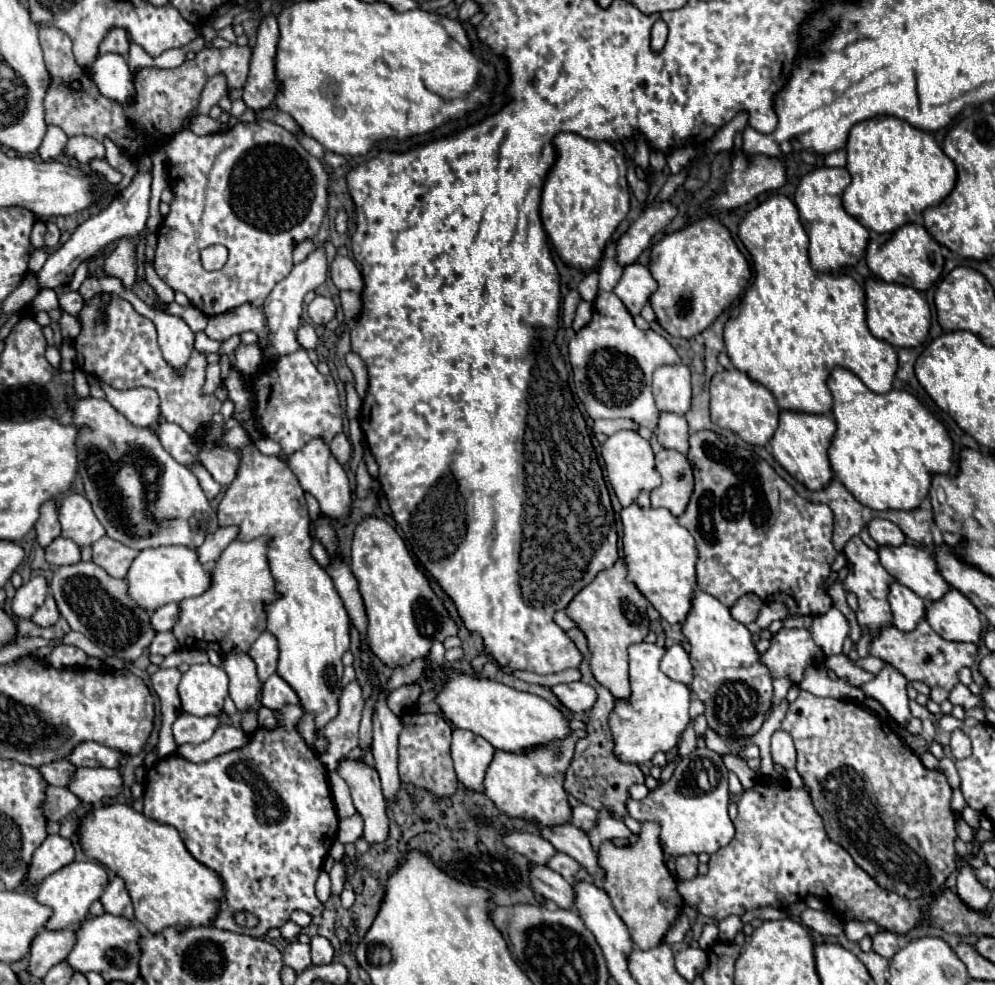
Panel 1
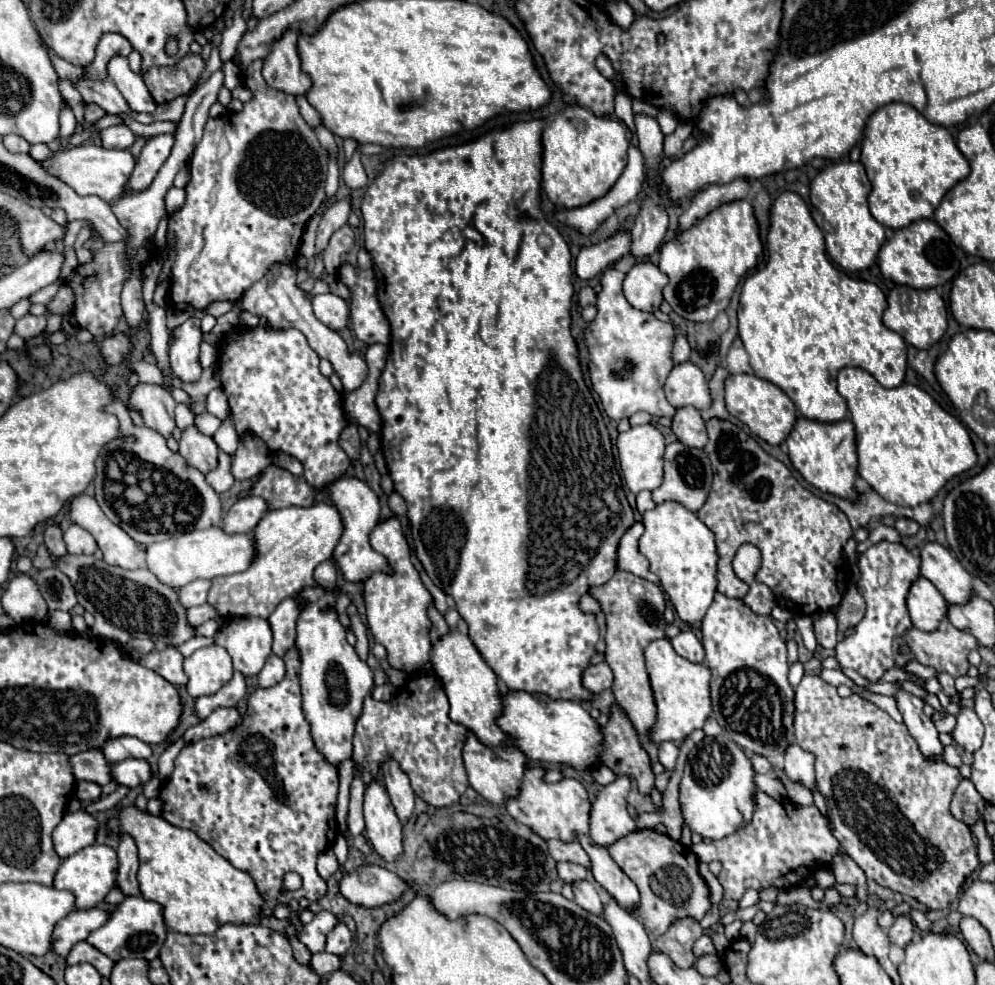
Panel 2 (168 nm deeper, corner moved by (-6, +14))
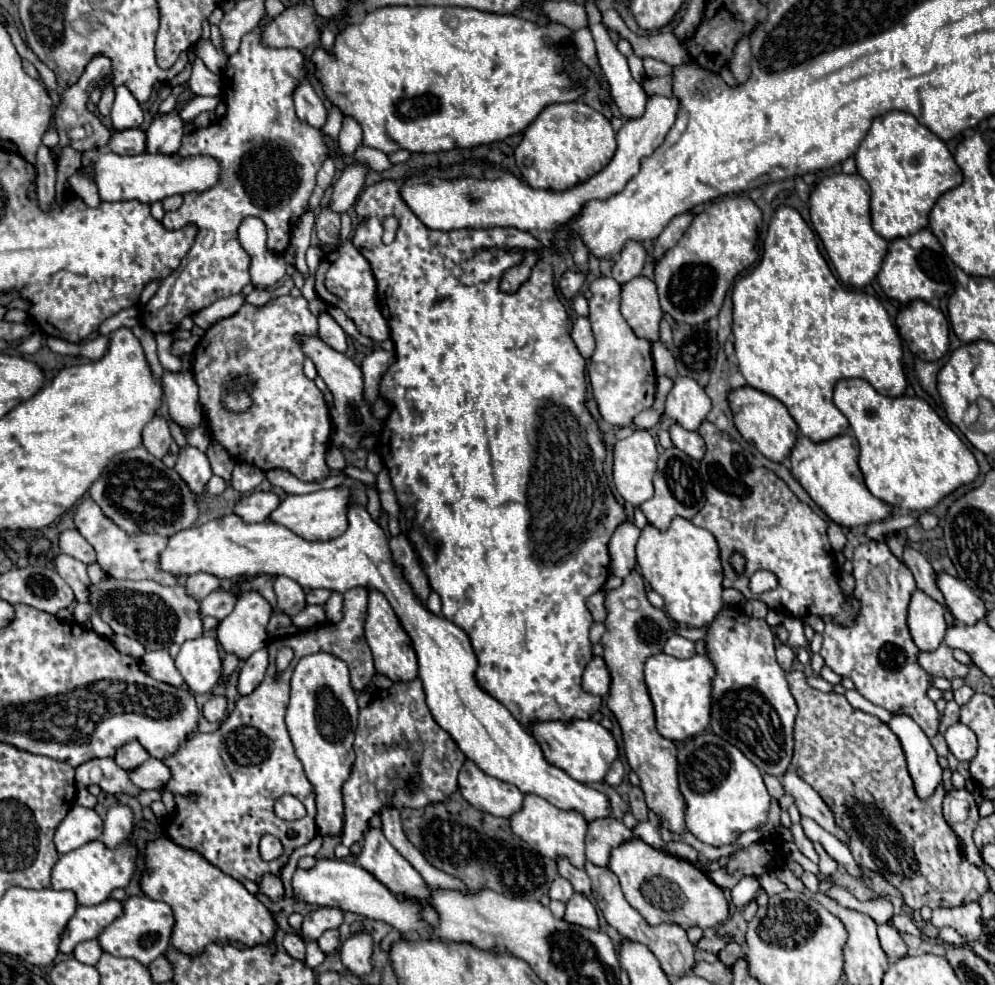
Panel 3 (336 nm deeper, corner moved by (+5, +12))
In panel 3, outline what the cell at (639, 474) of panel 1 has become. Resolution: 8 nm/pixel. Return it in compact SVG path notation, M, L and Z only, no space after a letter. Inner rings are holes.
M636 429L634 435L620 439L614 445L614 485L618 493L624 497L624 501L632 503L634 507L640 507L644 501L652 499L654 489L652 489L652 477L656 471L656 441L646 429Z

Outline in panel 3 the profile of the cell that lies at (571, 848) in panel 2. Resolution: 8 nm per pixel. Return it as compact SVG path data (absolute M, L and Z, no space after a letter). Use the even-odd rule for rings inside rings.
M558 859L556 863L558 863L558 871L560 871L560 875L562 875L564 879L570 881L570 885L574 887L574 891L580 893L580 895L584 895L584 897L590 897L592 891L590 891L590 879L588 879L586 871L572 867L566 859Z

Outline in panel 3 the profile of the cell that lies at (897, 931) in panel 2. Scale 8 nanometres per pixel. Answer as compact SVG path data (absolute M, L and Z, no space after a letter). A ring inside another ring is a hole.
M878 925L878 937L880 937L880 945L886 951L886 955L896 961L902 959L904 955L908 955L908 947L902 941L898 929L890 927L890 925Z

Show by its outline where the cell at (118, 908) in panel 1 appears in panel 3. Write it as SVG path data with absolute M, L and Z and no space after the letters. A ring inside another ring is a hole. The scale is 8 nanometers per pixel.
M114 803L108 809L108 815L104 819L104 833L102 833L102 843L108 847L116 847L124 839L132 835L134 829L134 811L130 805L124 803Z

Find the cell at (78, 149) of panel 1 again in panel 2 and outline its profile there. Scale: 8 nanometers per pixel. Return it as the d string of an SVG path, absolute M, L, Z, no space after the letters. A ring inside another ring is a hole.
M127 125L107 127L99 133L99 137L101 137L101 143L105 149L127 149L135 141L135 135L131 133L131 129Z

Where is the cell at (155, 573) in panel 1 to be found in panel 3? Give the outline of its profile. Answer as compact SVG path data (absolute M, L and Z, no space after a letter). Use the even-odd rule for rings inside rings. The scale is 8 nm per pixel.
M352 505L350 511L348 511L348 523L350 523L348 531L344 535L336 537L336 539L309 542L292 533L290 529L284 529L278 523L272 523L272 521L244 523L238 515L232 513L232 515L220 517L220 519L208 521L208 523L204 523L200 527L190 527L190 529L178 531L174 537L170 537L168 547L164 549L164 555L160 555L160 567L164 567L164 571L168 571L172 575L194 575L198 571L204 571L204 573L212 573L212 575L224 579L224 577L240 577L240 575L260 575L260 573L264 573L264 575L286 575L286 577L298 581L302 587L310 587L310 589L322 587L322 589L328 589L328 591L344 593L344 591L348 591L352 587L366 587L366 589L380 591L388 599L388 603L392 605L392 609L394 609L396 617L400 619L404 631L412 639L412 647L416 651L418 667L420 667L418 677L422 681L422 687L424 687L424 693L426 693L426 703L428 703L428 707L432 711L432 717L436 719L436 723L444 731L450 733L450 737L456 741L460 751L470 761L474 761L486 775L492 775L492 777L496 777L500 781L516 785L524 795L534 793L534 795L544 797L546 801L550 801L558 809L578 811L588 823L592 823L596 819L610 817L612 815L612 805L610 805L610 799L604 793L600 793L600 791L596 791L596 789L572 779L566 771L550 765L546 761L538 741L532 737L532 733L522 729L522 725L510 715L510 711L500 701L496 701L494 697L486 695L478 687L478 683L474 679L474 671L476 671L478 663L476 663L476 655L474 655L474 649L470 645L468 635L458 625L454 625L452 621L430 613L422 605L422 601L416 597L416 593L412 591L410 583L406 581L402 567L394 563L390 547L388 547L388 539L386 539L384 531L380 529L380 525L370 517L370 513L364 507Z

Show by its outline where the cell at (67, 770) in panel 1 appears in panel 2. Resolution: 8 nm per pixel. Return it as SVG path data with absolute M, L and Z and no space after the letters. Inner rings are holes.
M89 749L89 751L81 751L69 757L71 769L73 769L73 777L79 781L93 781L97 785L105 785L111 781L109 775L109 761L103 757L103 753L99 753L99 749Z

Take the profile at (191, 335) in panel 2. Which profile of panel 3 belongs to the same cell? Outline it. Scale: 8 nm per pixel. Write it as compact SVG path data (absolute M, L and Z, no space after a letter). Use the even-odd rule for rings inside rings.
M164 373L164 397L168 403L168 413L174 423L180 425L182 431L190 431L200 427L200 403L196 399L196 383L190 373Z

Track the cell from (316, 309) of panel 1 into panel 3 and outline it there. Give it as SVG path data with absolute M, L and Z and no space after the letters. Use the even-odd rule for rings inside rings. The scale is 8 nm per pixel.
M322 313L322 315L318 317L318 325L320 325L318 337L320 337L328 347L332 347L334 351L346 353L346 349L348 349L348 345L346 345L346 333L344 333L342 327L330 317L330 313Z

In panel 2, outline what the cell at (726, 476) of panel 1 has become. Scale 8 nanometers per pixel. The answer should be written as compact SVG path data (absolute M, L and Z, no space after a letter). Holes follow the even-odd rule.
M727 419L707 421L709 441L703 447L713 465L713 485L705 505L695 513L713 533L717 543L717 591L743 599L749 585L733 573L733 557L745 543L761 551L761 567L755 581L765 583L783 609L795 615L813 615L841 603L847 577L841 567L841 551L853 535L845 513L807 491L793 473Z

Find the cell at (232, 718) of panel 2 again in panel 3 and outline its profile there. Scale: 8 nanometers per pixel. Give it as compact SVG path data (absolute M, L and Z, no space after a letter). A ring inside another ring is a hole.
M222 695L210 697L210 701L202 707L202 713L208 721L222 721L226 717L226 707L228 707L228 699Z

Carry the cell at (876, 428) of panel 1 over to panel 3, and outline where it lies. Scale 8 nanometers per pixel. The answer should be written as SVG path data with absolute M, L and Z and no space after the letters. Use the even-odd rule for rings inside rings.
M842 379L834 389L834 403L850 421L860 443L860 469L870 493L892 507L924 511L960 485L972 483L978 463L966 443L938 413L918 397L884 397L864 379Z

